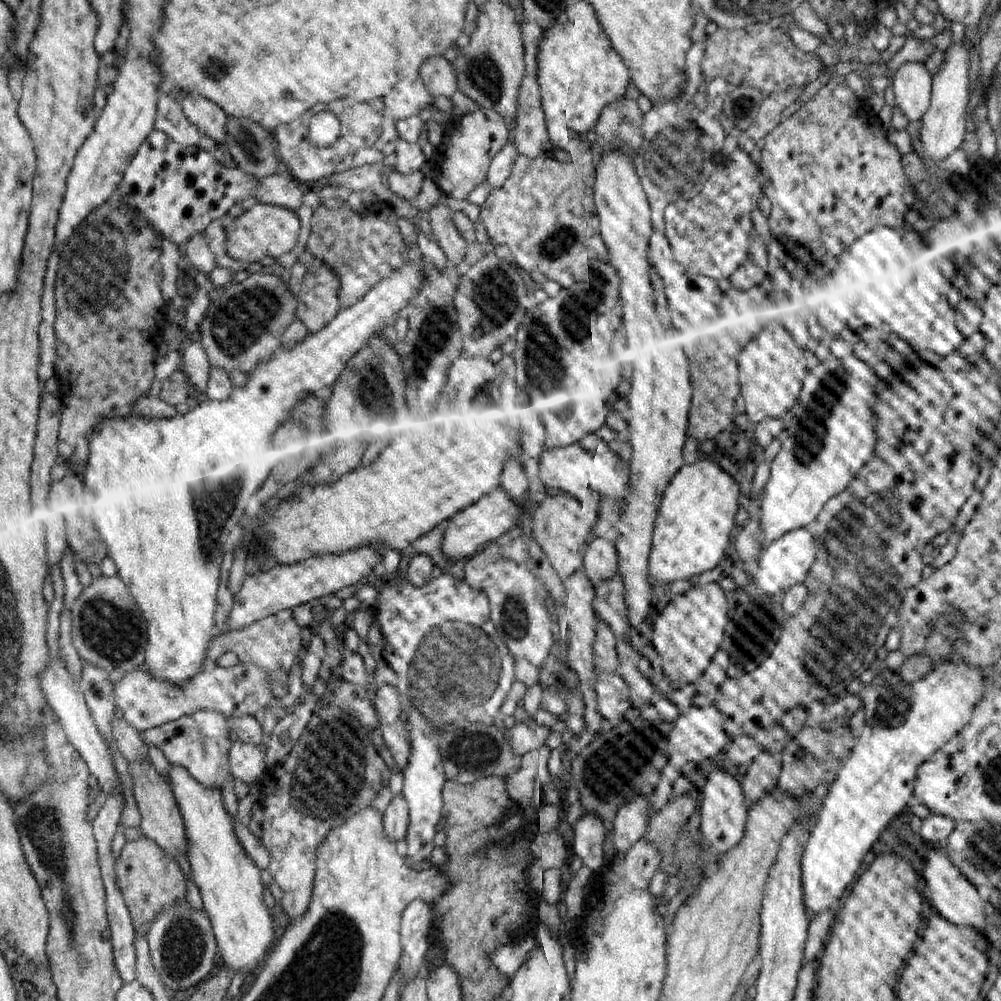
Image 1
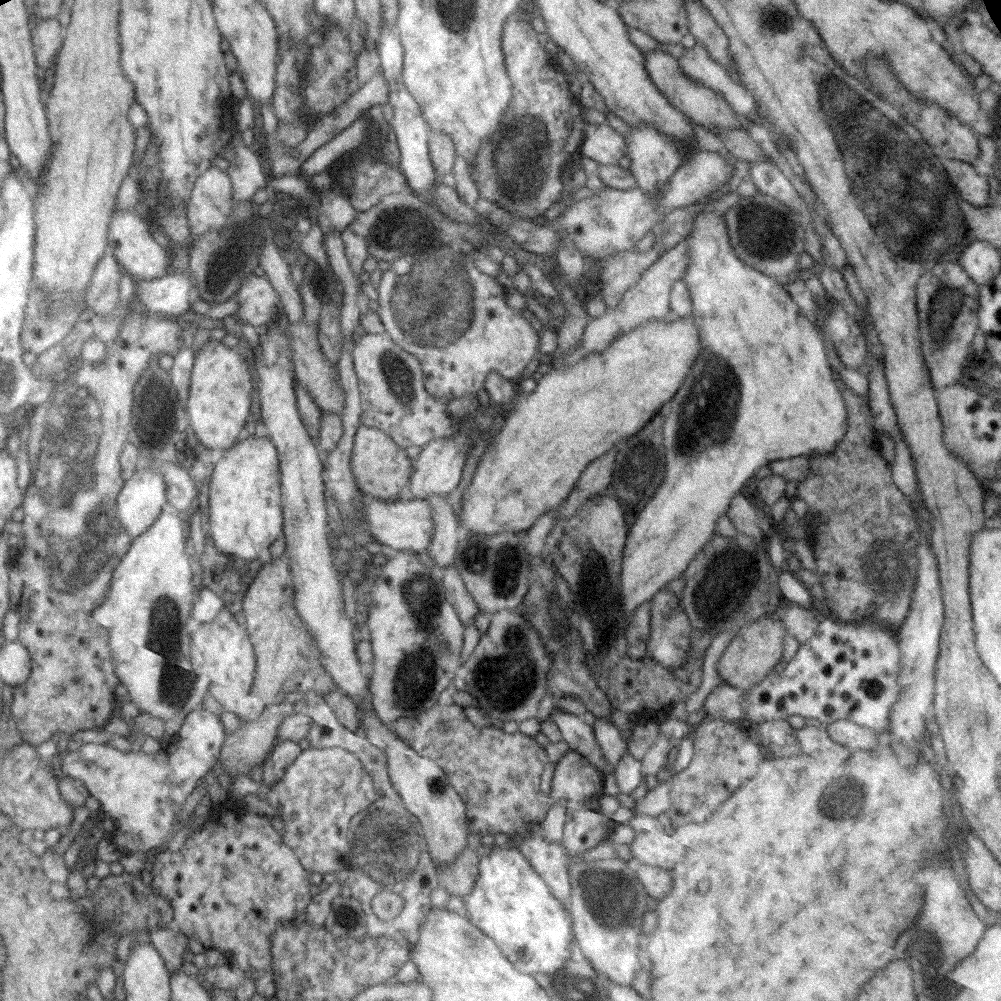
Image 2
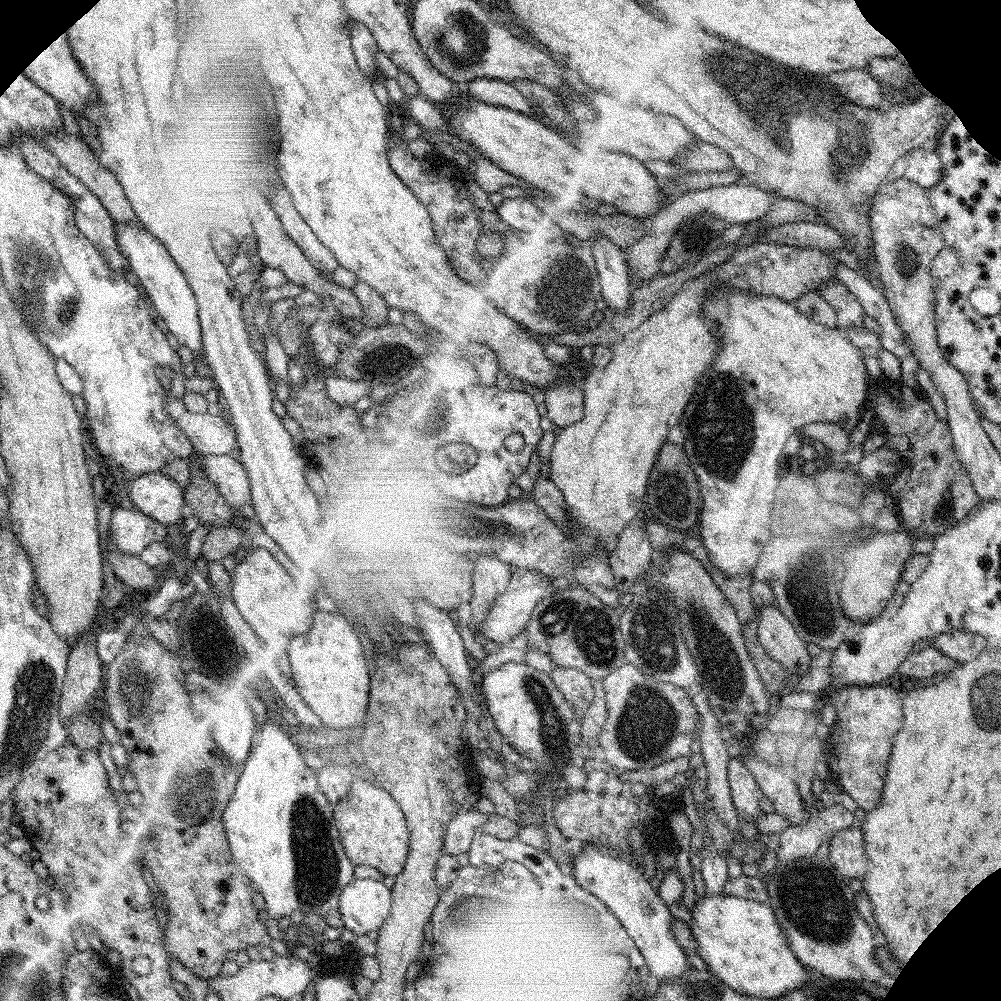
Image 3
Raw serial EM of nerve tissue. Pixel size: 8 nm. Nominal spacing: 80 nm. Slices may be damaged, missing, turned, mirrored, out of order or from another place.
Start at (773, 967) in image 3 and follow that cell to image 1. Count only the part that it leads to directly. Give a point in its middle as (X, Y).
(583, 72)

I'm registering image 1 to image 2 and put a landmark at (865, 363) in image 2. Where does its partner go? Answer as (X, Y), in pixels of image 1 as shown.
(49, 473)

